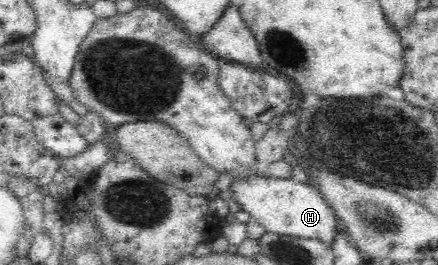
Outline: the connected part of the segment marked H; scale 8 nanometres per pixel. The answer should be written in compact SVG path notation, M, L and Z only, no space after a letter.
M256 174L246 179L234 179L230 189L227 197L237 200L241 209L263 225L266 232L317 239L331 247L336 233L342 228L332 208L309 183L297 182L291 177L282 179Z

